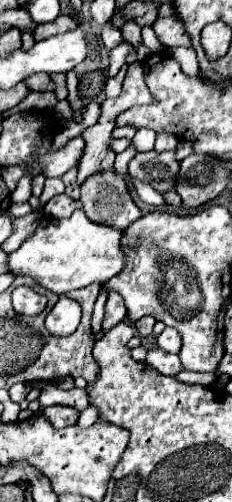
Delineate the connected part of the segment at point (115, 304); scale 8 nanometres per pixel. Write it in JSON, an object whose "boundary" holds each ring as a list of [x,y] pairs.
{"boundary":[[[110,291],[108,293],[108,301],[106,301],[106,315],[104,315],[104,323],[102,329],[108,331],[110,327],[114,327],[116,323],[126,319],[126,307],[124,307],[124,299],[120,297],[118,291]]]}

